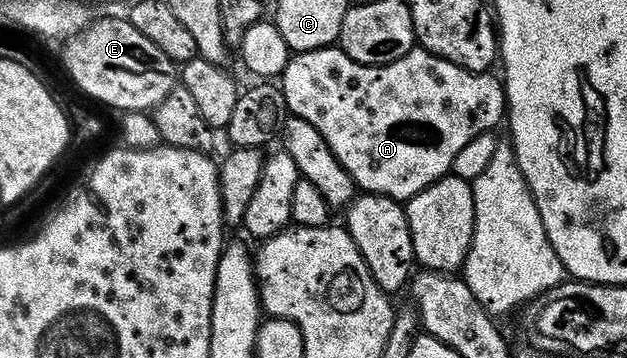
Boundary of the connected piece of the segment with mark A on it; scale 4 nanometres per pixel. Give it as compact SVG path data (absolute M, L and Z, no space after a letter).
M338 46L292 55L291 60L287 63L287 69L281 77L281 100L285 108L287 103L288 113L291 116L299 116L305 122L309 122L309 126L313 126L321 134L321 138L325 138L329 150L333 150L333 154L341 162L341 166L353 178L356 189L373 196L387 196L390 200L400 202L412 200L426 188L432 188L438 180L444 179L451 172L453 162L457 162L457 154L461 154L462 148L469 146L469 142L473 142L473 138L477 138L481 134L495 132L502 120L504 123L509 112L507 89L504 81L498 75L470 72L453 62L435 56L432 52L426 52L425 49L418 46L409 54L405 54L405 58L378 66L361 64L359 61L349 58Z

